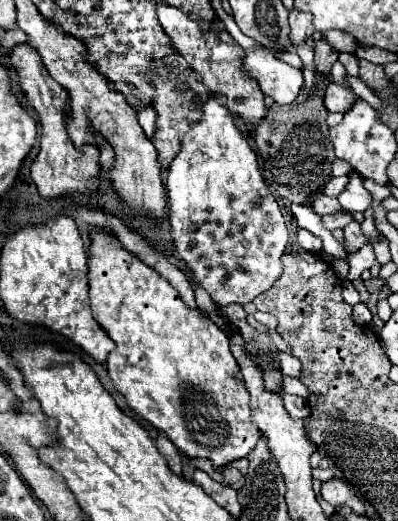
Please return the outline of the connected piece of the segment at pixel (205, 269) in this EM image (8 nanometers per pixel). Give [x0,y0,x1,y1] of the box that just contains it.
[167,97,289,305]

